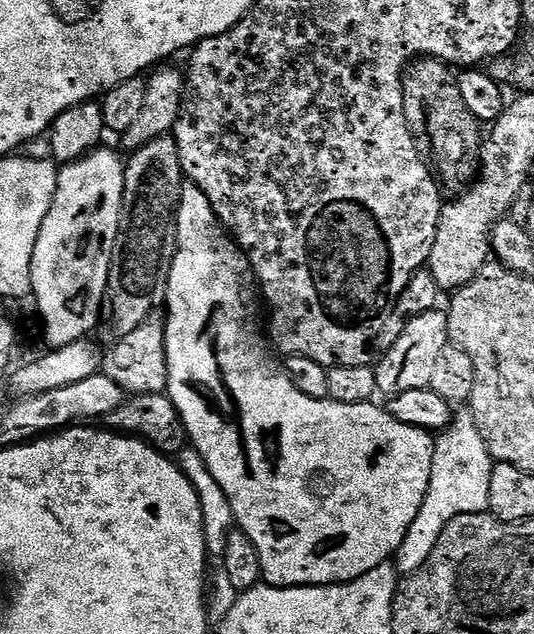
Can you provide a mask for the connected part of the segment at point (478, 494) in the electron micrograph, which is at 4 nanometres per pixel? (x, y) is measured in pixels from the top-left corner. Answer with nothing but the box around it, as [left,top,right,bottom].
[396,410,496,574]

